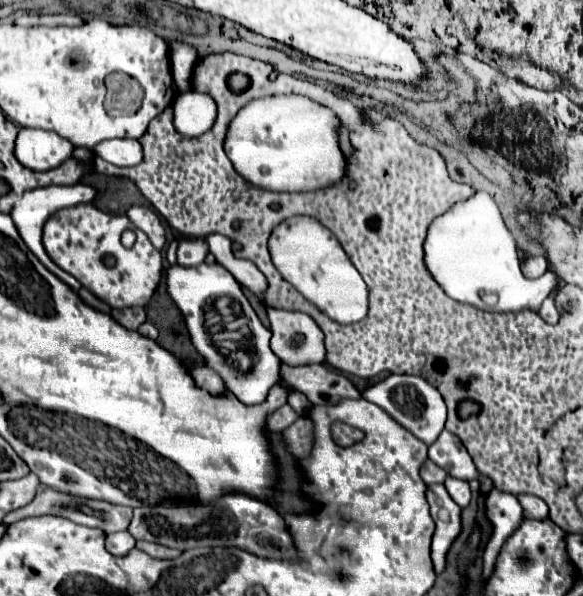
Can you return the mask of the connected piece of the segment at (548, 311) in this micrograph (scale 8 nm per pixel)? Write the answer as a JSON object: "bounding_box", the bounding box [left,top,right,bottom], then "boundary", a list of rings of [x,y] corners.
{"bounding_box":[539,286,559,325],"boundary":[[[555,286],[551,294],[544,300],[539,310],[539,315],[549,324],[555,325],[559,321],[559,314],[553,305],[554,296],[559,286]]]}

